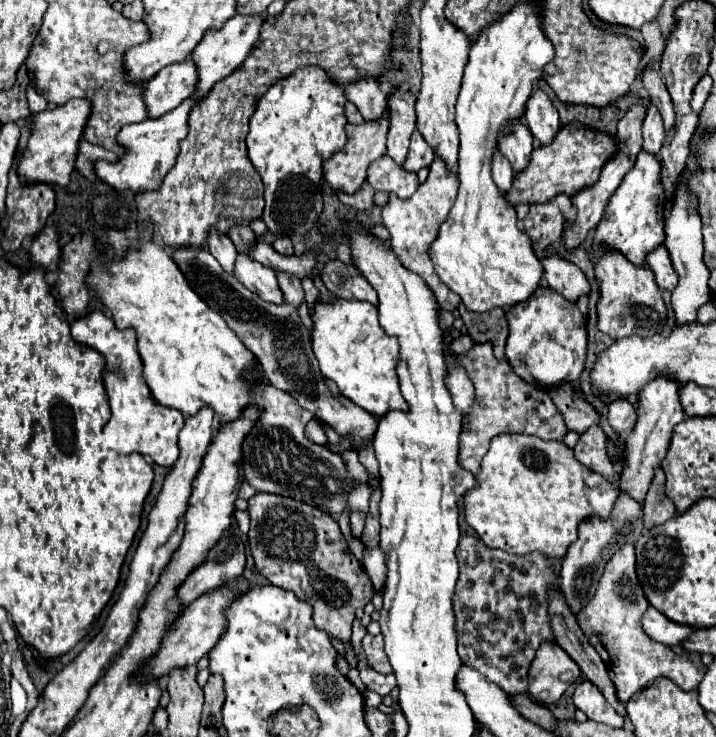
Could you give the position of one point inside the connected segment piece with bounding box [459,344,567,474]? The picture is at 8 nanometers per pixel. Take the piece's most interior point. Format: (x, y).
(504, 403)

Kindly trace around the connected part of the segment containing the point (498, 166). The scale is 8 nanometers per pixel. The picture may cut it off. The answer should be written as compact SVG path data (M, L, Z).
M499 150L493 154L491 172L493 172L493 180L495 180L497 188L501 192L507 192L511 186L511 180L513 180L513 168L511 168L509 160L505 160L505 156L501 156Z

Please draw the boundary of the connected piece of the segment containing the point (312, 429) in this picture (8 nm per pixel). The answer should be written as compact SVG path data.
M313 418L313 420L311 420L307 426L305 426L305 430L307 430L307 436L309 436L309 440L315 440L317 444L323 444L323 442L327 442L325 424L323 424L321 420Z

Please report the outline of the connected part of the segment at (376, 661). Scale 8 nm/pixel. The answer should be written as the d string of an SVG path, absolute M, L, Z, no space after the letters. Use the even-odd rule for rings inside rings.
M367 634L363 638L363 652L365 652L365 658L369 662L369 666L381 674L389 674L391 672L391 664L385 656L385 650L383 650L383 636L371 636Z

